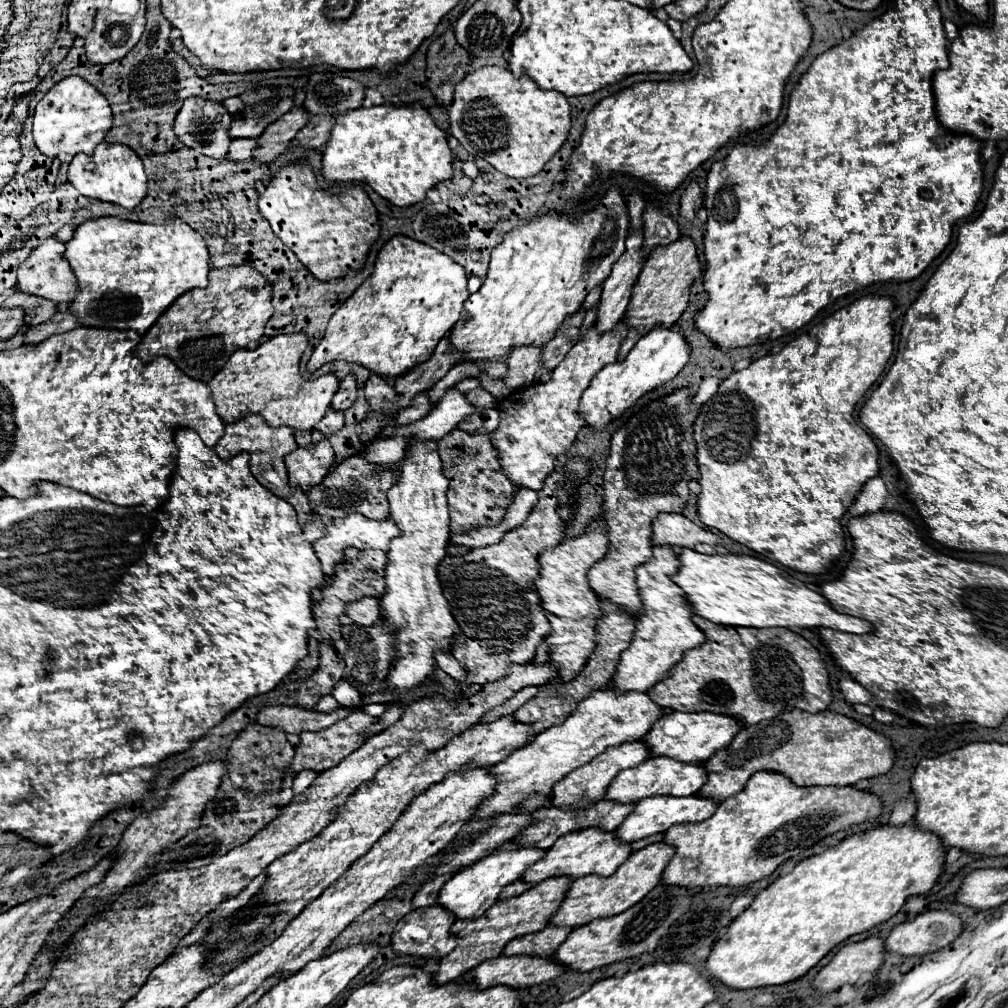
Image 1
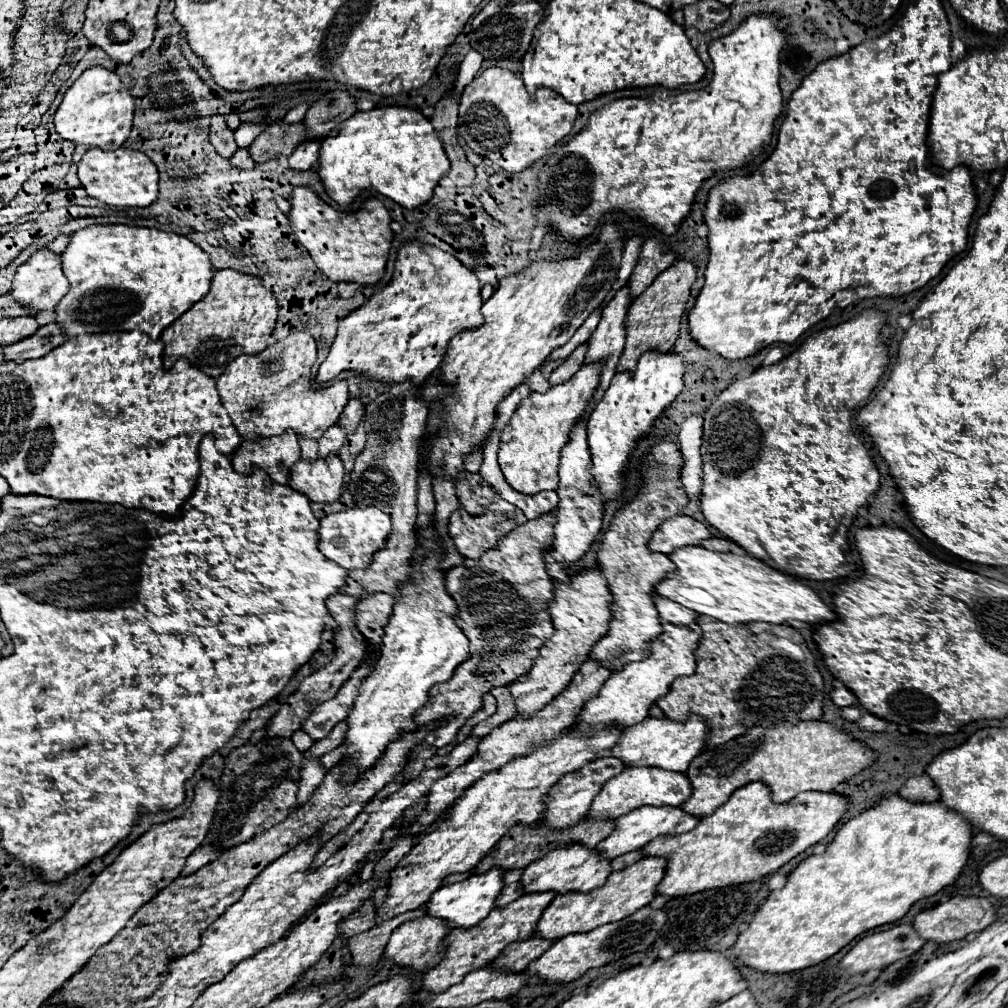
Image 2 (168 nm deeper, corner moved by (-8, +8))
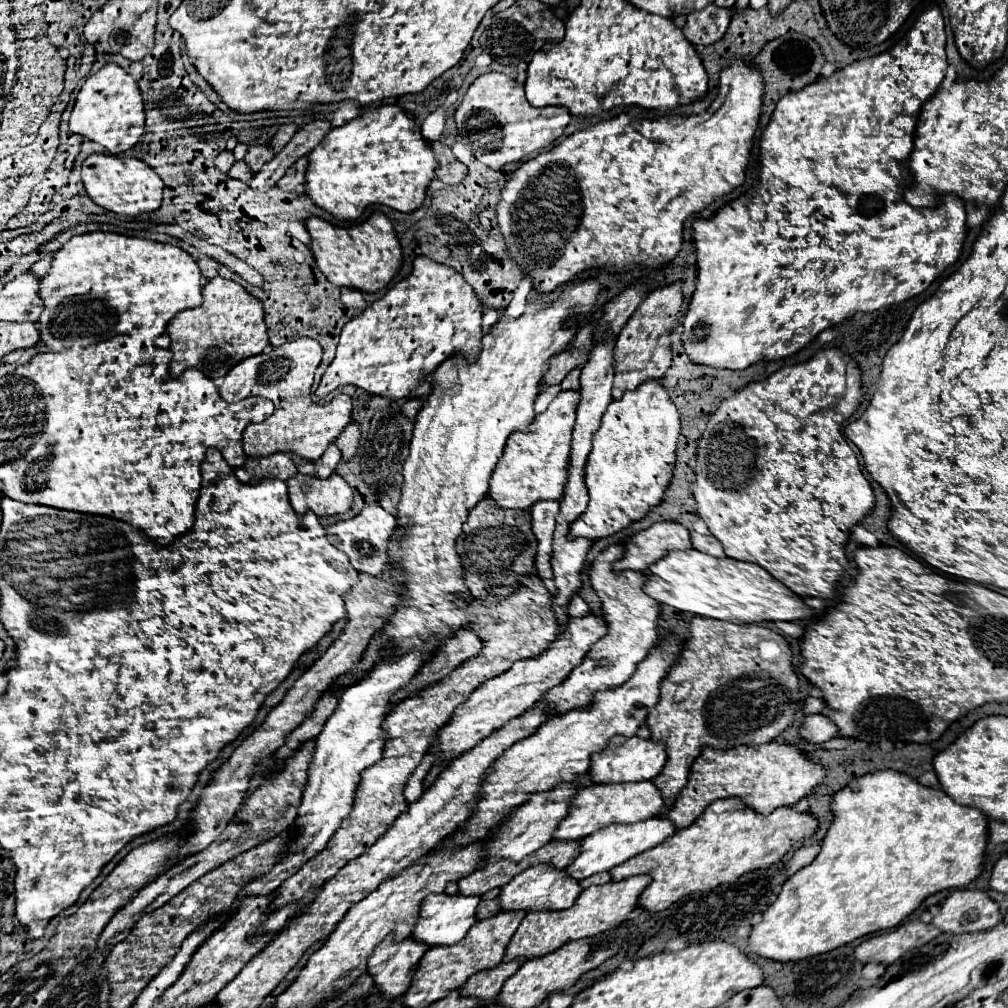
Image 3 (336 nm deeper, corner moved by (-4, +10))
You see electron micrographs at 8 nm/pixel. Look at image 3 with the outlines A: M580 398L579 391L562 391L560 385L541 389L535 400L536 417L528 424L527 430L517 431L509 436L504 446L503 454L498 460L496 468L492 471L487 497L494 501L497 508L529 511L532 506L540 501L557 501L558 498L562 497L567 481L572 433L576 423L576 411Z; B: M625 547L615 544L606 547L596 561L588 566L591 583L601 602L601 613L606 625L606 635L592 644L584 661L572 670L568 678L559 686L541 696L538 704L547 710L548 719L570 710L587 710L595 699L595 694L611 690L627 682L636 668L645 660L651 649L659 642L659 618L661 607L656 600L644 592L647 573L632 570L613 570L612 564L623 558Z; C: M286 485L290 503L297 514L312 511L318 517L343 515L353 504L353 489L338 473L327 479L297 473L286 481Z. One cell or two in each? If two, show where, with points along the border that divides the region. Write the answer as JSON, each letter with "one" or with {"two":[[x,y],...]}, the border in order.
{"A":{"two":[[561,390],[547,407],[537,414]]},"B":"one","C":"one"}

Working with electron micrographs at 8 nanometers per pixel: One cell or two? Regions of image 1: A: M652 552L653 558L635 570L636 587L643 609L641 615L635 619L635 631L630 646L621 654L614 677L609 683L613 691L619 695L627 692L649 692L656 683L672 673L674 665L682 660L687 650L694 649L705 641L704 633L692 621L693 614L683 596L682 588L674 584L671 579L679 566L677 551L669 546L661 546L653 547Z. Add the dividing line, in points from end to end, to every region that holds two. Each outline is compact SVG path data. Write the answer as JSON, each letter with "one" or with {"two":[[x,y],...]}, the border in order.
{"A":"one"}

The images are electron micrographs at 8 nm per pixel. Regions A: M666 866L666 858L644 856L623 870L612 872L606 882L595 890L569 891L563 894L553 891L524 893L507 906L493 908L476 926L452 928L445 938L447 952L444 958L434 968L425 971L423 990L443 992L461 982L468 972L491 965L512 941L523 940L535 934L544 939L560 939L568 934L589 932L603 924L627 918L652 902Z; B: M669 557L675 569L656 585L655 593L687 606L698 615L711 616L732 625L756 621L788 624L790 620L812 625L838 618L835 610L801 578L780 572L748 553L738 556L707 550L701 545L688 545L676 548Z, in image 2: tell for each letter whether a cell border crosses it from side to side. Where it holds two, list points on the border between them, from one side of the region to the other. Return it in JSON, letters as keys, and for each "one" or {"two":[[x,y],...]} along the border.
{"A":{"two":[[557,895],[541,913],[536,924],[536,933]]},"B":"one"}

